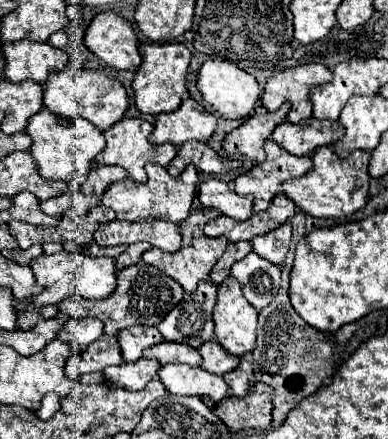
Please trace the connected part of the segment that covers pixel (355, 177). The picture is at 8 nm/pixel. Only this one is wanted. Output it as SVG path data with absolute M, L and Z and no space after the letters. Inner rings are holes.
M319 147L313 153L313 169L297 179L289 179L281 185L281 191L301 209L305 215L329 219L329 217L347 217L367 203L367 189L369 189L369 153L367 151L355 151L351 159L341 161L331 147ZM353 157L357 163L353 163Z

